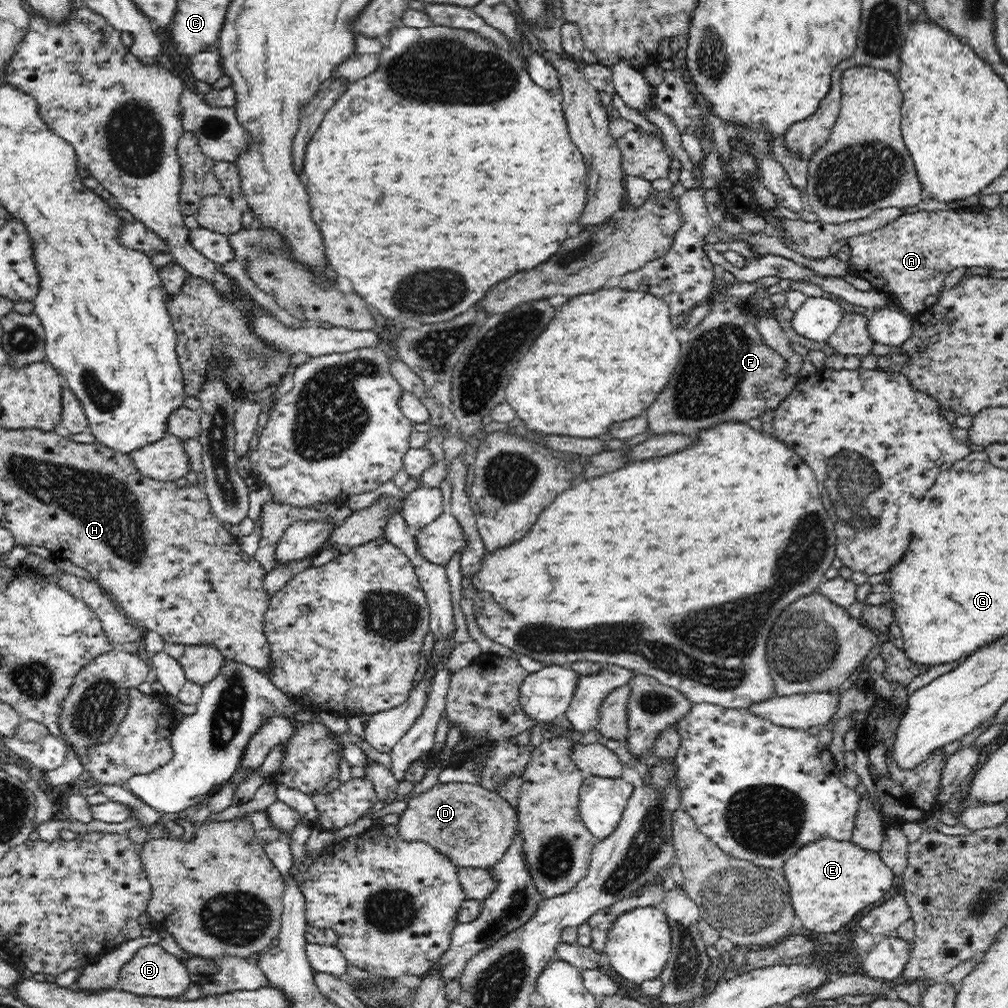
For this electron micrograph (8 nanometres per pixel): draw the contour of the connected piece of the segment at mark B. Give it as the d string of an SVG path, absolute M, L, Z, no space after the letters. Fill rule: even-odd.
M144 945L136 950L135 955L119 968L119 986L122 991L138 996L156 996L176 999L188 990L192 978L189 968L177 956L166 952L160 945Z

